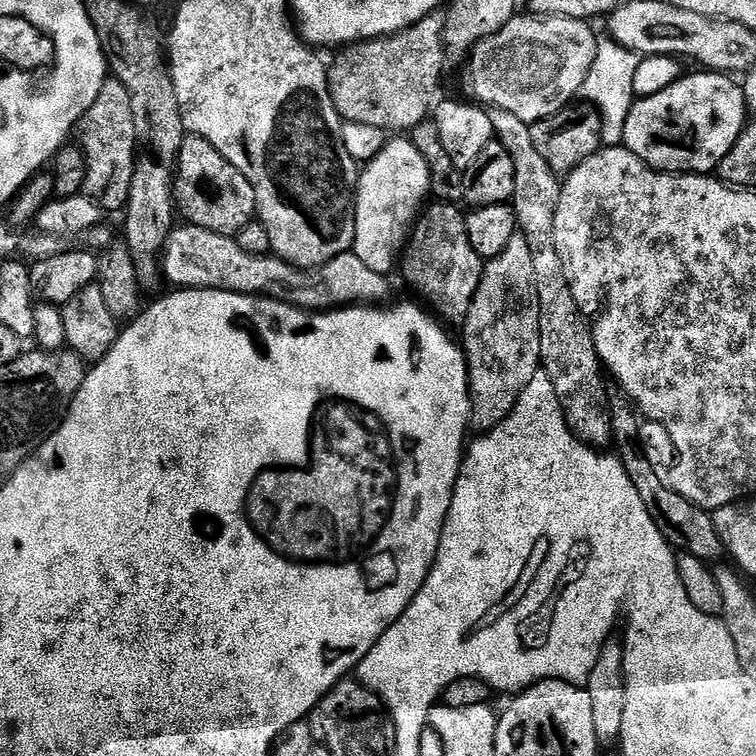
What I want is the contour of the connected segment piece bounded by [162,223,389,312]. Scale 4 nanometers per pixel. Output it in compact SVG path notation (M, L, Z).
M185 223L183 227L173 227L172 233L168 235L168 241L164 243L162 253L162 276L167 283L168 280L172 283L173 289L209 288L247 296L271 296L273 300L280 300L284 304L310 312L327 312L333 308L349 306L372 306L377 302L384 302L388 296L389 277L385 273L370 270L370 266L366 266L366 262L362 262L362 258L358 258L353 251L340 254L338 258L317 268L299 268L275 254L246 254L246 250L238 246L235 238L223 236L214 230L206 230L189 223Z

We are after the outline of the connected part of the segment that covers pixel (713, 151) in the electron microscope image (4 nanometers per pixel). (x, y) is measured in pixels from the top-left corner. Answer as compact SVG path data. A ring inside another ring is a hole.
M707 70L696 71L700 72L694 73L693 76L681 75L680 79L658 94L637 99L624 123L623 147L630 149L634 155L642 158L642 162L659 172L715 173L722 158L726 158L726 154L730 154L730 150L738 142L749 119L747 116L750 115L750 109L748 100L744 97L743 87L737 81L735 84L731 75Z

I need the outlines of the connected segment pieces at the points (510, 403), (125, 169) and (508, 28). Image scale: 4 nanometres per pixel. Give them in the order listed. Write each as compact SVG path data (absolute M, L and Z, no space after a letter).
M518 234L510 246L487 261L470 314L462 325L462 347L468 358L472 390L473 429L481 433L497 428L512 412L532 379L541 371L540 299L536 293L534 254L528 239Z
M115 78L109 79L102 86L98 98L94 98L94 106L86 110L78 128L79 132L81 131L78 144L84 149L84 156L88 159L84 192L94 203L100 205L105 213L119 213L127 205L134 170L138 163L136 115L132 112L127 88L123 88Z
M517 14L513 16L509 24L504 26L502 30L498 30L498 34L494 34L490 38L486 38L480 44L476 45L467 57L467 60L469 59L468 80L472 83L473 94L477 96L475 99L479 101L481 105L506 110L510 114L514 114L514 118L522 118L522 122L526 122L530 126L541 122L548 122L553 118L559 117L556 115L558 115L559 112L575 98L575 96L579 97L581 95L583 83L586 82L587 75L590 74L598 47L598 36L595 36L595 34L592 33L592 28L593 25L591 23L582 20L571 20L570 18L558 18L557 16L549 16L547 18L541 18L531 14Z

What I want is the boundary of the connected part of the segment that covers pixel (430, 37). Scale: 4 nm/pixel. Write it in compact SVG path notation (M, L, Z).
M437 10L392 36L379 40L365 40L345 47L336 61L328 64L328 89L341 121L362 122L365 126L378 126L389 134L408 134L414 126L433 115L440 92L440 79L444 76L445 13Z

